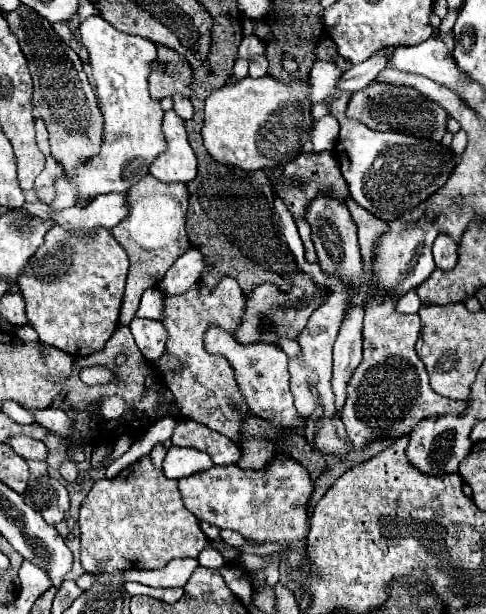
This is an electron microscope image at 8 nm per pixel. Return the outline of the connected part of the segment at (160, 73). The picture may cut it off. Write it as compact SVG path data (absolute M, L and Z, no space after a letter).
M157 46L157 60L151 66L149 76L149 88L151 96L155 100L161 100L165 96L181 94L191 96L191 82L193 82L193 70L187 64L185 56L179 56L175 50Z

